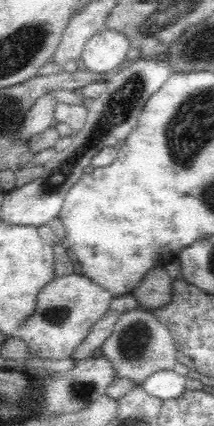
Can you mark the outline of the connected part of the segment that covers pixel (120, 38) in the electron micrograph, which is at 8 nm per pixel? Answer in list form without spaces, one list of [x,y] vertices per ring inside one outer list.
[[[103,30],[92,35],[82,50],[85,67],[91,73],[106,74],[127,63],[127,36],[117,30]]]

